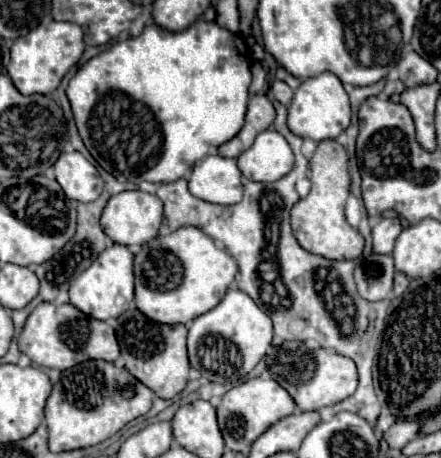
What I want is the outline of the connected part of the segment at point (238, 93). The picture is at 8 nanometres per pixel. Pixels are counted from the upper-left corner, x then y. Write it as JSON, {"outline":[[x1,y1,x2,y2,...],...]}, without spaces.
{"outline":[[199,18,177,34,165,32,159,26,147,26,137,38,117,42,91,58,77,70,67,86,77,130,89,154,103,170,121,182,179,180,197,160,205,158,211,148,225,144,243,126,251,72,249,58,241,48,247,48,241,36]]}

